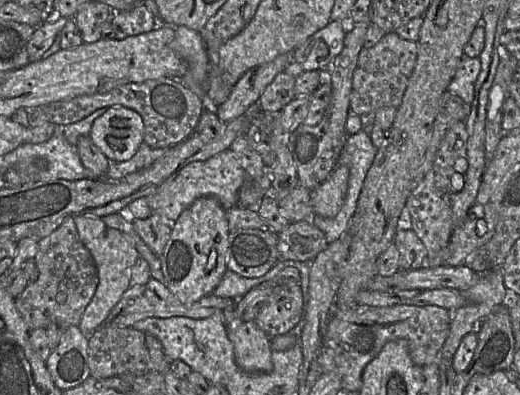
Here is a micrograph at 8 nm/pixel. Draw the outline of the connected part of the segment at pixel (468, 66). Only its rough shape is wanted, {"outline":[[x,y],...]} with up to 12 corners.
{"outline":[[462,55],[447,90],[471,105],[479,57]]}

